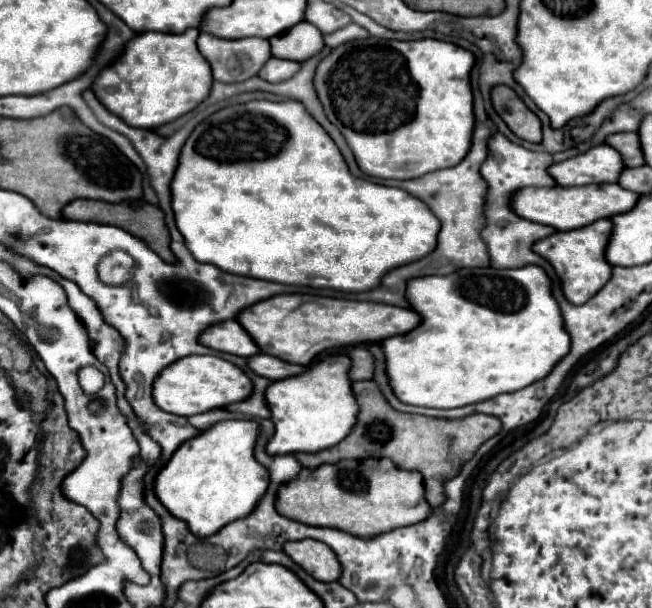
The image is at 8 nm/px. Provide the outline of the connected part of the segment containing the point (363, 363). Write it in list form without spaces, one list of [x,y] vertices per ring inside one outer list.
[[[344,346],[346,356],[352,360],[350,366],[350,380],[366,380],[372,378],[372,368],[374,368],[374,358],[370,356],[370,352],[362,346]]]

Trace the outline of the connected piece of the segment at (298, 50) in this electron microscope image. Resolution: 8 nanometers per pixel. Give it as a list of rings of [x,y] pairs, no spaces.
[[[298,22],[280,36],[272,36],[270,46],[272,46],[272,56],[276,58],[304,62],[306,58],[312,58],[324,48],[324,38],[308,22]]]

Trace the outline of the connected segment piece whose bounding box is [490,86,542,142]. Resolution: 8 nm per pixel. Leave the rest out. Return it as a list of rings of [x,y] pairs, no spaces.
[[[494,86],[492,88],[492,106],[498,116],[508,124],[508,128],[522,140],[540,142],[542,130],[540,120],[534,112],[526,108],[526,104],[516,96],[516,92],[508,86]]]

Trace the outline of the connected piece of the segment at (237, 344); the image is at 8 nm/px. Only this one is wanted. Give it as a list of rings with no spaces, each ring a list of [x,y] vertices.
[[[226,320],[226,322],[218,322],[216,326],[208,326],[200,334],[198,342],[212,350],[228,352],[244,358],[260,352],[254,340],[248,336],[248,332],[242,326],[238,326],[236,320]]]

